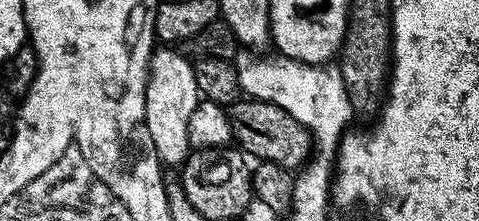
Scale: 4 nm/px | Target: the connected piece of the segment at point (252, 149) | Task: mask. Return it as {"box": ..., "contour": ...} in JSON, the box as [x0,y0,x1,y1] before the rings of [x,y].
{"box":[228,99,313,171],"contour":[[[242,99],[228,106],[229,122],[233,124],[233,141],[250,158],[260,161],[270,161],[279,167],[297,171],[309,159],[313,148],[313,138],[299,123],[299,119],[291,119],[283,107],[275,107],[270,101]]]}

